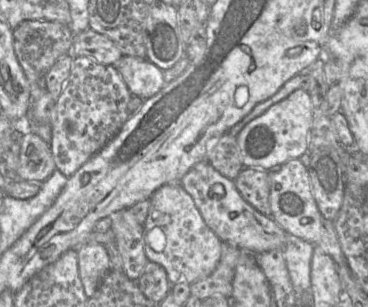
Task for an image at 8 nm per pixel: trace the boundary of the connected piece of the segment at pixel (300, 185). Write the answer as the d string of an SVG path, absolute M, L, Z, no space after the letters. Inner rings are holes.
M290 159L269 172L271 217L289 236L320 246L337 264L348 264L334 222L323 217L312 194L308 168L300 159Z

